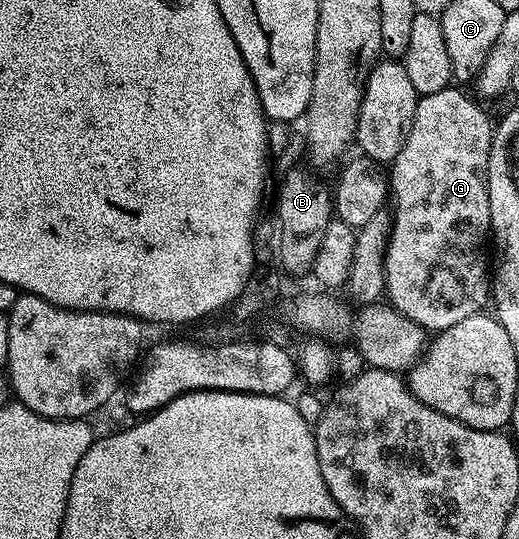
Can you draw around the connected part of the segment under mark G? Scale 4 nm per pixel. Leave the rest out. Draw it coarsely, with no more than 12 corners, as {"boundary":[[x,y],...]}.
{"boundary":[[419,99],[388,168],[385,299],[437,334],[487,307],[495,125]]}

